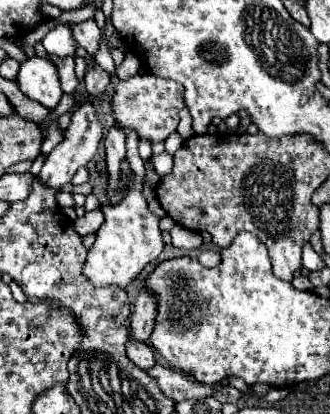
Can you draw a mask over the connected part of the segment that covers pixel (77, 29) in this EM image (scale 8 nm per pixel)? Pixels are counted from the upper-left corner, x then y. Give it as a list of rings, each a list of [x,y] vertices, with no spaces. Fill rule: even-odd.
[[[88,19],[88,21],[82,21],[82,23],[72,23],[70,31],[74,35],[74,41],[80,47],[84,47],[90,55],[94,55],[98,51],[100,29],[98,29],[98,25],[96,25],[94,19]]]

